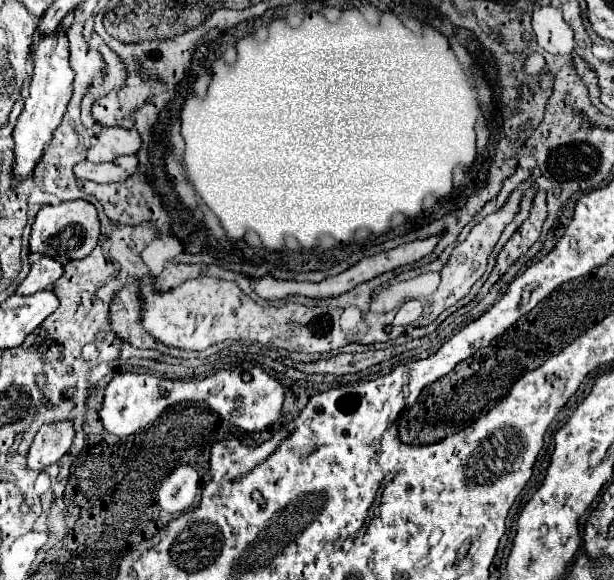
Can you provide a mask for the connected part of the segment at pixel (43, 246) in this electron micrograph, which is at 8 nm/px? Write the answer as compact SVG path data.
M73 200L73 202L61 202L57 206L43 206L33 222L29 248L37 254L47 254L57 260L73 260L73 258L85 258L99 240L99 216L91 202L87 200Z

